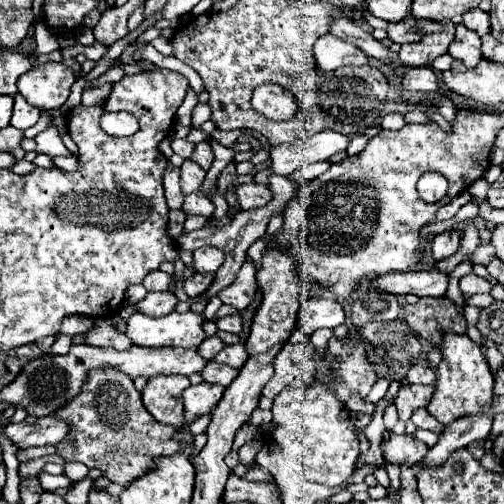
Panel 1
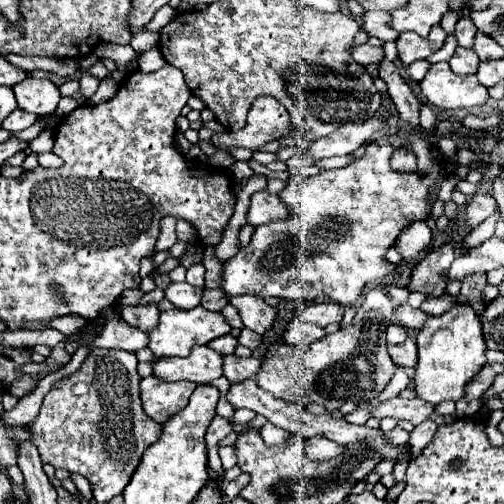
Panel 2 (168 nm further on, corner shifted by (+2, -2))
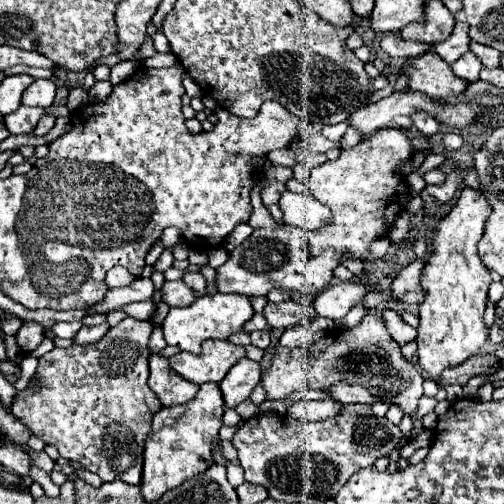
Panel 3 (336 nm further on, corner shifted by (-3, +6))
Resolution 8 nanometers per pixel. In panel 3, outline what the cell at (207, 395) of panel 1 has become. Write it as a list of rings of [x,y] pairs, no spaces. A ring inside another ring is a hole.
[[[214,382],[202,384],[194,400],[182,406],[160,408],[154,414],[152,432],[148,434],[144,448],[144,468],[140,482],[140,494],[144,502],[156,502],[168,490],[180,486],[184,480],[196,478],[214,464],[212,442],[216,440],[218,430],[222,426],[222,414],[224,400],[218,384]]]

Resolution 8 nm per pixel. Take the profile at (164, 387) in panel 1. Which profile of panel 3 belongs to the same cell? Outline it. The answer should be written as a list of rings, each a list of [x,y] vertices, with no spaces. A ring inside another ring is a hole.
[[[158,354],[150,356],[150,388],[156,392],[162,406],[178,406],[186,400],[192,400],[198,392],[198,384],[184,380],[178,376],[170,364],[168,358],[162,358]]]

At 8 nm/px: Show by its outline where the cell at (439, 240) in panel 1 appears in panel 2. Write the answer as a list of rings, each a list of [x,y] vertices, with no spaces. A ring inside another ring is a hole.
[[[443,246],[439,250],[429,252],[419,266],[411,270],[411,278],[407,284],[409,292],[423,292],[427,296],[443,296],[445,294],[445,276],[453,258],[457,256],[457,246]]]

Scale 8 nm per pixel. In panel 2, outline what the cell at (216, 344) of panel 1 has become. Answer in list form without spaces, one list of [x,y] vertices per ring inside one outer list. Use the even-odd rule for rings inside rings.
[[[231,334],[227,336],[221,336],[221,338],[215,338],[211,344],[207,344],[209,348],[221,352],[221,354],[233,354],[235,352],[235,346],[237,346],[237,338],[233,338]]]

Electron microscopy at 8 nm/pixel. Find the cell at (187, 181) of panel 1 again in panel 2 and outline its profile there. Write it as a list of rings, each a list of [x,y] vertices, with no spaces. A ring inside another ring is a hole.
[[[163,218],[161,222],[161,234],[159,234],[159,244],[155,246],[155,252],[169,250],[177,242],[175,236],[175,218]]]

